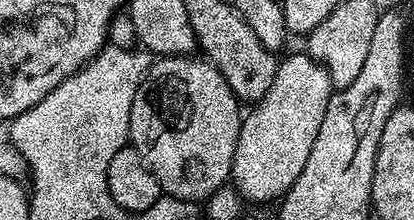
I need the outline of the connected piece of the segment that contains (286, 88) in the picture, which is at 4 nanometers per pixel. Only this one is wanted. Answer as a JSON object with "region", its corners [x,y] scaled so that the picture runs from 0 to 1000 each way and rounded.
{"region":[[[737,232],[696,236],[693,264],[674,277],[674,318],[664,345],[659,395],[614,482],[606,518],[587,532],[587,573],[577,582],[572,686],[563,705],[563,759],[556,818],[589,918],[659,914],[671,918],[693,891],[696,868],[717,832],[717,795],[737,777],[737,736],[746,723],[746,686],[756,686],[756,632],[766,632],[766,595],[775,595],[775,541],[785,541],[785,505],[804,436],[800,345],[790,309],[758,277]]]}

